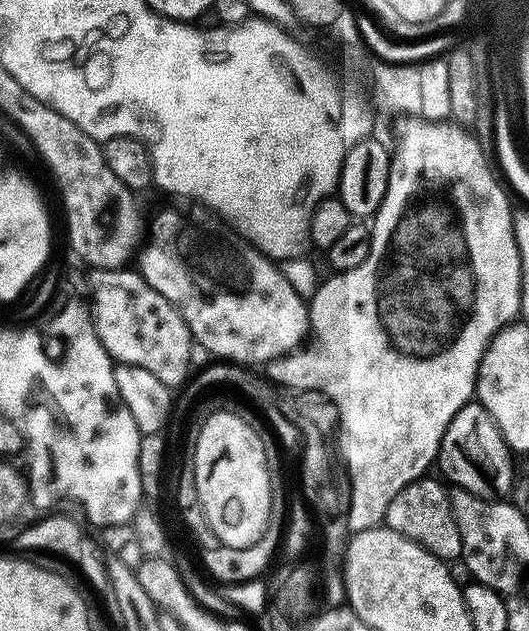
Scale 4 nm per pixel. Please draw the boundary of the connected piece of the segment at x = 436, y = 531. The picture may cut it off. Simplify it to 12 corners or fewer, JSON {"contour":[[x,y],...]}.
{"contour":[[416,479],[392,492],[384,526],[437,559],[461,558],[450,488]]}

